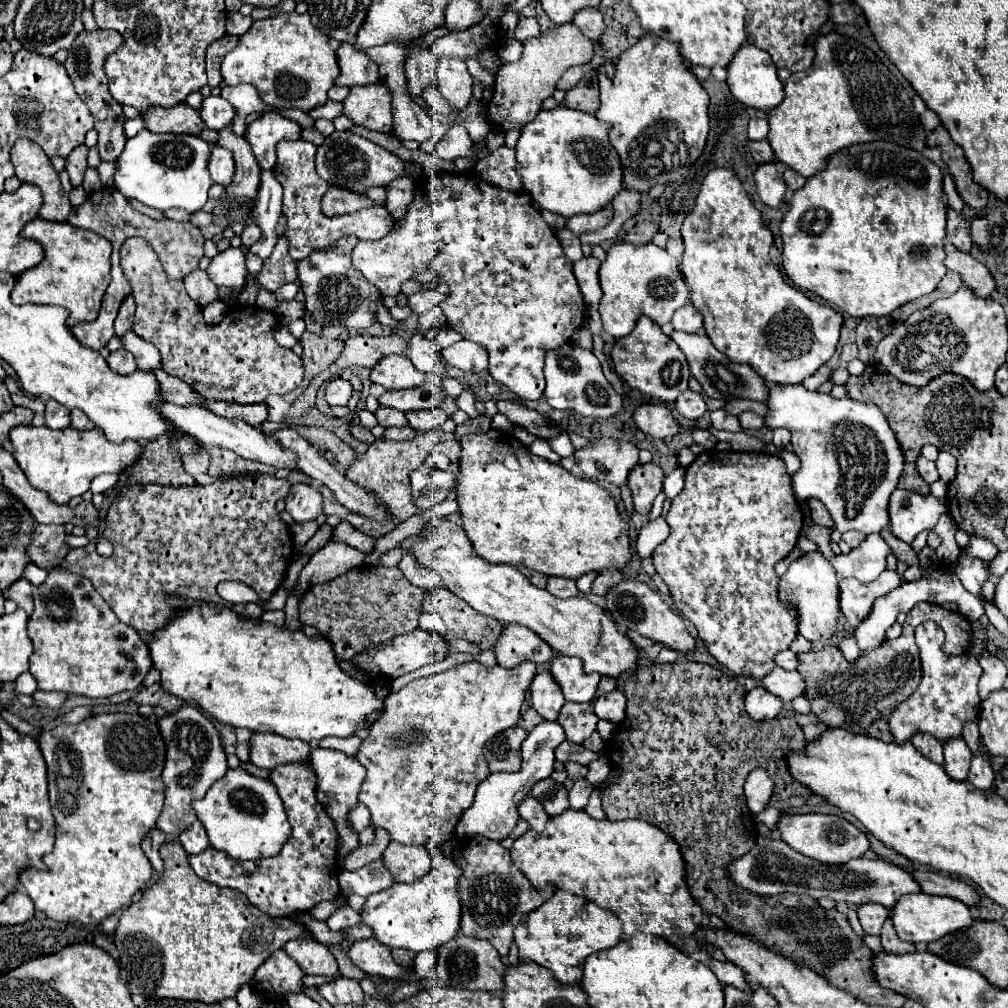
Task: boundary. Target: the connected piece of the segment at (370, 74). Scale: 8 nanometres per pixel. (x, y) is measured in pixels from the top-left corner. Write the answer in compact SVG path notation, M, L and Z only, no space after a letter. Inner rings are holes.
M342 44L338 50L338 66L340 76L336 78L336 86L366 86L378 82L378 66L364 54L356 52L352 46Z

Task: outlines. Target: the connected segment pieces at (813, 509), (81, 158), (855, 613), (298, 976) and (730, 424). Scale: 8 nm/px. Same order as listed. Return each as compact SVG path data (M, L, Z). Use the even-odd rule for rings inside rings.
M808 498L808 508L810 508L810 518L812 518L814 522L832 528L832 520L828 518L830 514L828 514L828 510L824 508L824 504L822 504L820 500L816 500L816 498Z
M82 144L82 146L74 148L66 158L66 172L68 172L74 188L82 186L82 178L84 178L84 170L86 170L86 156L88 156L88 148Z
M884 570L884 574L880 574L880 578L872 584L862 584L856 578L842 578L838 582L840 612L848 624L856 628L870 614L872 602L896 586L900 586L900 576L894 570Z
M276 950L254 974L252 988L260 994L272 994L272 998L284 998L286 992L302 990L304 972L300 966L284 952Z
M724 410L710 412L710 420L712 420L712 426L716 430L728 430L728 432L740 432L742 430L738 418L732 416L732 414L728 414L728 412L724 412Z

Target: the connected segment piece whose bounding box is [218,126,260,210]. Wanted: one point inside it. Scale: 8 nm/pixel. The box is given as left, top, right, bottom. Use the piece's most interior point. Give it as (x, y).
(246, 180)

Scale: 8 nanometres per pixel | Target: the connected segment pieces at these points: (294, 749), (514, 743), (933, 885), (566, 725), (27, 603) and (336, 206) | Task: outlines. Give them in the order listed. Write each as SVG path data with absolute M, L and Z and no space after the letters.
M252 734L250 738L250 762L258 768L272 770L278 764L308 760L308 742L280 738L280 734Z
M520 726L492 736L484 744L484 756L488 760L490 772L518 772L522 764L520 744L526 740L526 736L528 732Z
M912 870L912 878L922 886L922 892L926 894L936 894L936 896L952 896L956 900L962 900L964 904L972 906L980 898L976 890L952 876L944 876L940 872L928 872L928 870Z
M566 702L558 716L558 722L566 732L566 740L574 744L582 744L584 740L588 740L596 730L598 720L600 718L594 714L592 704L576 704L576 702Z
M26 578L16 580L4 594L6 594L8 600L12 600L18 608L22 608L24 612L32 614L32 608L34 608L34 604L32 604L32 584L28 584Z
M330 186L328 192L322 198L322 212L326 216L340 216L340 214L352 214L368 206L384 206L380 202L374 202L366 194L356 194L352 190L344 190L340 186Z

